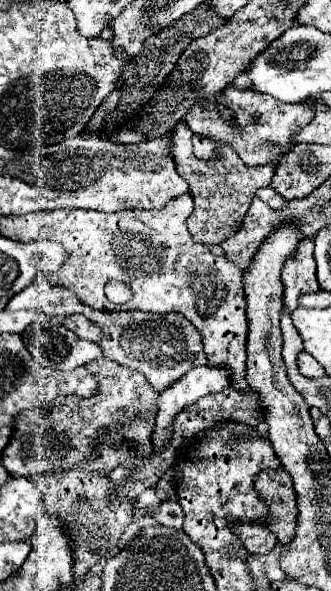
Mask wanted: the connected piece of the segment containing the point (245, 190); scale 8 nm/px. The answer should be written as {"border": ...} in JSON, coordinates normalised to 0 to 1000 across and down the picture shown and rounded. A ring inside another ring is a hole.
{"border":[[[556,206],[520,220],[520,264],[532,267],[538,294],[568,308],[574,328],[586,335],[586,355],[568,365],[568,389],[586,409],[616,413],[628,420],[665,416],[677,406],[707,399],[725,389],[737,365],[755,355],[755,345],[773,332],[773,321],[816,315],[828,298],[822,274],[792,281],[749,281],[725,271],[707,247],[683,240],[647,240],[653,264],[634,274],[598,271],[580,257],[580,220]]]}

